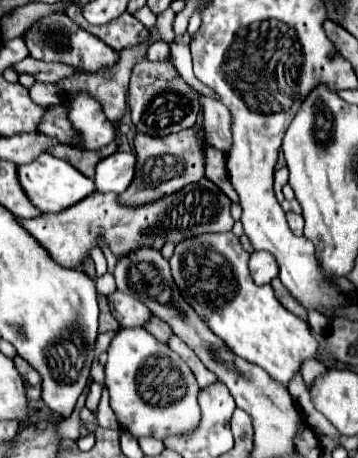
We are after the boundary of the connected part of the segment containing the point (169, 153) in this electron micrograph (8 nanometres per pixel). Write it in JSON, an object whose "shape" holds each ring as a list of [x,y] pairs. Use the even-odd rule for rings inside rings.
{"shape":[[[190,127],[186,131],[180,131],[178,135],[168,135],[162,139],[152,139],[150,135],[136,133],[134,137],[134,149],[136,149],[136,175],[130,183],[130,187],[118,195],[120,203],[126,207],[140,207],[154,203],[162,197],[168,197],[182,187],[200,181],[202,175],[202,151],[198,151],[198,139],[202,139],[202,133],[198,135],[196,127]],[[172,157],[172,163],[166,163],[166,159]],[[178,161],[182,163],[182,171],[178,171]]]}

